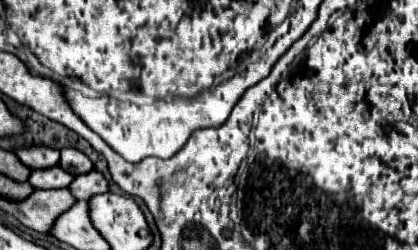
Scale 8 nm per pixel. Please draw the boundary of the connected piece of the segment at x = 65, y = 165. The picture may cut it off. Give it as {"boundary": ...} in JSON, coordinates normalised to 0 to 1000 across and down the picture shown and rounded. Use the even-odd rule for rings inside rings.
{"boundary":[[[156,588],[156,596],[146,596],[141,668],[156,676],[160,692],[170,692],[170,700],[189,700],[189,692],[218,684],[222,652],[208,636],[203,612],[194,612],[184,596],[170,596],[170,588]]]}

